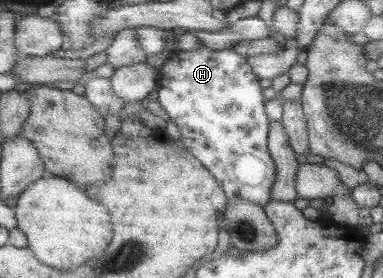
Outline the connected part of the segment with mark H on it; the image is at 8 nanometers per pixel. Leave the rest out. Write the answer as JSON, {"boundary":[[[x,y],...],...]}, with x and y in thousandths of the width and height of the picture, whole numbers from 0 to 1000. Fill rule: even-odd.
{"boundary":[[[525,162],[509,183],[473,183],[426,234],[413,363],[441,406],[446,432],[462,442],[488,536],[540,597],[582,669],[598,709],[595,730],[650,719],[695,748],[713,712],[708,698],[723,647],[726,594],[702,529],[710,435],[692,399],[692,342],[676,288],[648,212],[629,205],[611,176],[567,183]]]}

